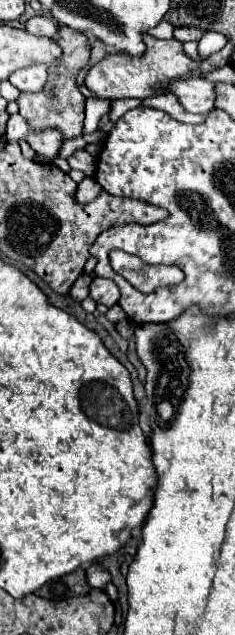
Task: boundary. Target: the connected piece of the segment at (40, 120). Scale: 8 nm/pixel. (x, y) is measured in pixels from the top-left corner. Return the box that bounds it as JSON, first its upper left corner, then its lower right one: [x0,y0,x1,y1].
[17,26,89,138]

